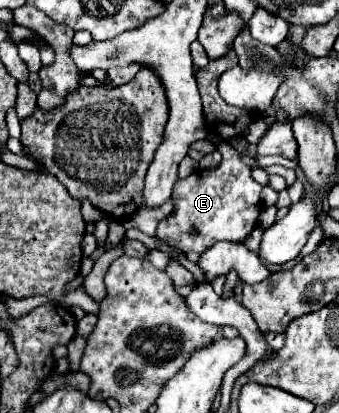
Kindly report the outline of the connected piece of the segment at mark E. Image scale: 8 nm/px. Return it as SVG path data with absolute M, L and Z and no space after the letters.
M222 141L217 150L222 153L222 163L216 169L198 169L174 185L172 201L174 211L158 223L158 239L188 253L204 253L218 241L244 241L258 221L260 185L250 177L250 167L240 161L238 151Z

